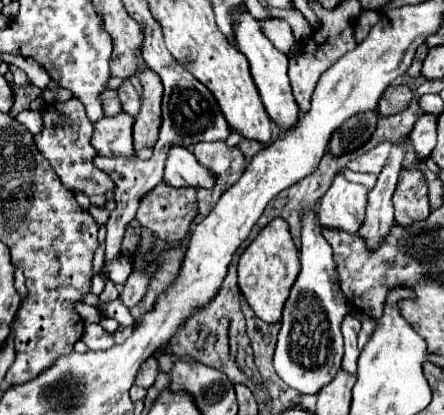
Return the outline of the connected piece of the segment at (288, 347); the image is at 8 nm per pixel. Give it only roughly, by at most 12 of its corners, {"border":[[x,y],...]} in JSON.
{"border":[[303,215],[301,271],[273,365],[299,393],[341,367],[341,293],[331,245]]}

